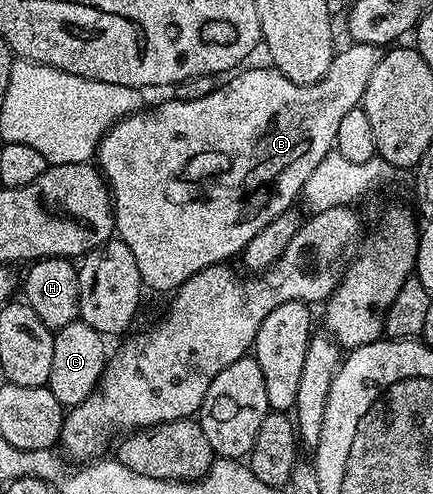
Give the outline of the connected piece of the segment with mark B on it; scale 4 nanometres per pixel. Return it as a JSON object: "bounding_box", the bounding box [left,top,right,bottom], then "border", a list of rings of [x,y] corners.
{"bounding_box":[96,43,383,293],"border":[[[347,43],[347,48],[335,51],[332,58],[332,66],[328,66],[328,74],[324,74],[322,80],[317,80],[315,84],[297,84],[292,82],[282,72],[273,66],[266,68],[250,68],[247,72],[239,71],[239,76],[231,75],[230,81],[219,83],[217,90],[212,94],[204,94],[204,98],[195,100],[176,100],[167,98],[163,104],[155,106],[151,112],[139,110],[126,116],[124,119],[113,124],[106,131],[104,138],[98,143],[96,153],[96,164],[102,175],[105,177],[105,184],[110,191],[110,197],[114,205],[114,227],[117,239],[124,241],[128,250],[132,250],[132,255],[136,257],[136,266],[140,266],[143,285],[147,289],[155,288],[158,292],[173,293],[192,274],[202,272],[213,264],[224,264],[233,261],[280,214],[291,211],[295,207],[296,201],[302,195],[304,182],[308,182],[308,174],[316,170],[317,164],[326,157],[329,152],[334,151],[334,139],[336,130],[340,127],[340,122],[348,110],[359,107],[362,103],[362,96],[368,90],[368,78],[372,78],[372,70],[382,60],[383,49],[377,44],[355,44]]]}

